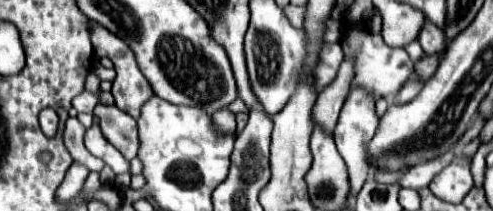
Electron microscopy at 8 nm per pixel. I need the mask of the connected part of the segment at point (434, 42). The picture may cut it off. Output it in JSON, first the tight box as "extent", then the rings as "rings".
{"extent":[419,18,445,54],"rings":[[[425,18],[423,26],[421,26],[421,32],[419,32],[419,44],[423,46],[423,50],[427,54],[433,54],[433,52],[441,52],[445,48],[445,36],[443,36],[443,30],[437,28],[437,24],[433,24],[431,20]]]}

